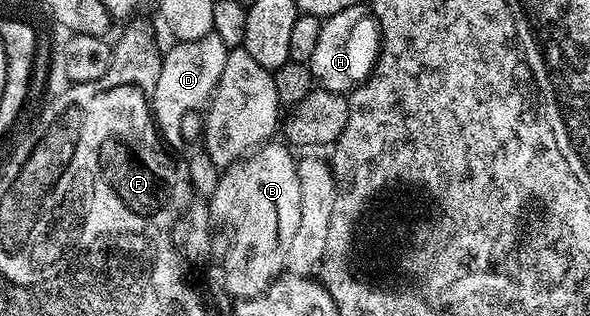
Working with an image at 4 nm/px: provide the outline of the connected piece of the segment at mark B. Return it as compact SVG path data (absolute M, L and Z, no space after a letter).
M276 141L265 142L233 163L211 187L211 217L221 218L232 233L222 281L236 300L265 294L272 281L285 273L288 253L294 244L294 235L298 233L298 220L302 220L302 188L298 184L297 159L292 158L293 151L283 141Z

